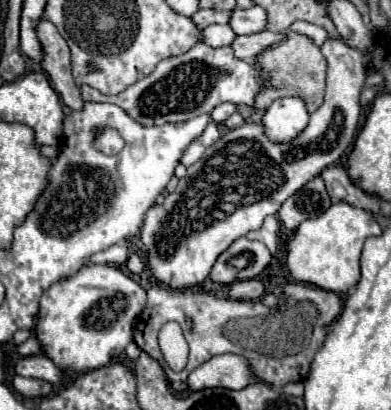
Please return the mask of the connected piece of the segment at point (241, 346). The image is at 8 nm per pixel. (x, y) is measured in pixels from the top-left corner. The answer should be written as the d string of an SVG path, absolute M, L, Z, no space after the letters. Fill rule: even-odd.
M287 281L287 301L283 297L279 301L281 303L277 303L277 307L265 307L261 301L187 301L187 291L175 291L169 287L155 285L147 291L147 305L139 319L143 323L143 331L135 337L135 343L147 355L159 361L159 365L167 373L171 387L177 393L187 391L185 379L195 367L221 353L235 353L245 357L249 361L251 371L259 379L271 383L275 389L281 389L291 381L303 381L307 377L313 355L323 345L329 325L341 313L343 301L337 293L291 281ZM187 317L191 319L191 323L185 321ZM167 321L177 321L179 325L187 327L191 355L187 367L181 373L169 369L157 345L157 333ZM231 321L235 323L233 331L227 331L227 323Z

